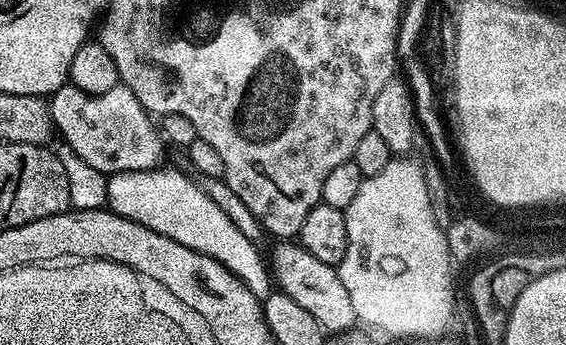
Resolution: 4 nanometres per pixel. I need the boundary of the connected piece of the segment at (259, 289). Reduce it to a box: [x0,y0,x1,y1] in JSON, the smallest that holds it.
[107,168,274,299]

